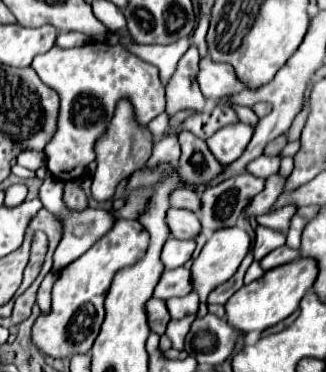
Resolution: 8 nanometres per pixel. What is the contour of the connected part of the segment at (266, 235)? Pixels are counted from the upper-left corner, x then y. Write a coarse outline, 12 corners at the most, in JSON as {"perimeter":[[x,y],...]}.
{"perimeter":[[255,227],[255,261],[285,245],[285,233]]}

